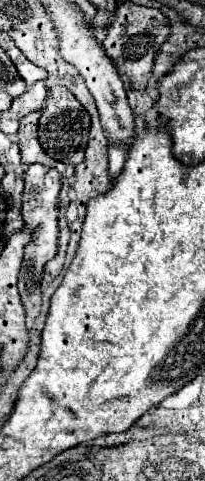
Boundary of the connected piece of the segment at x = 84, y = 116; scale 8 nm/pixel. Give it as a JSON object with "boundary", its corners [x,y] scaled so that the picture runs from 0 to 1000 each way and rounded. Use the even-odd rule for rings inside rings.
{"boundary":[[[259,181],[229,189],[224,218],[190,252],[190,297],[220,310],[239,326],[298,339],[395,339],[415,301],[424,301],[424,281],[434,281],[434,235],[395,222],[395,214],[327,189],[327,181]],[[356,322],[356,331],[346,331]]]}

